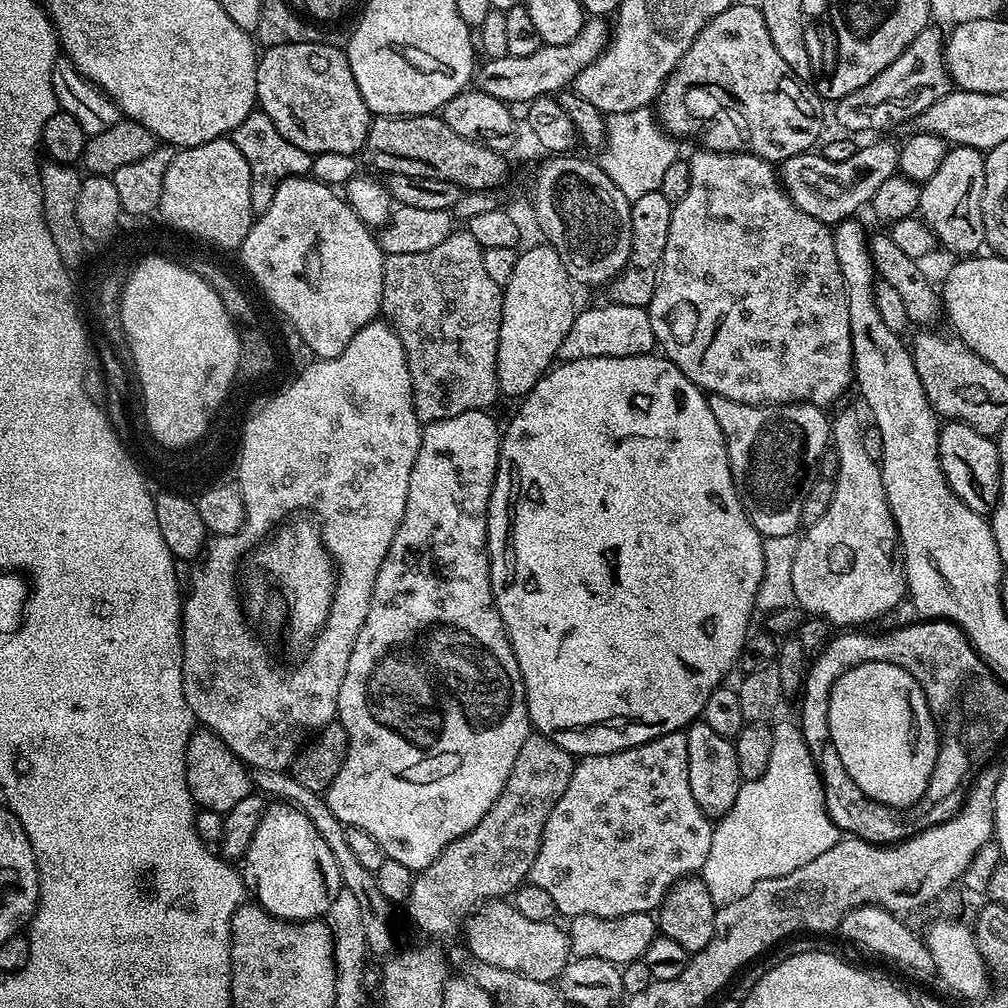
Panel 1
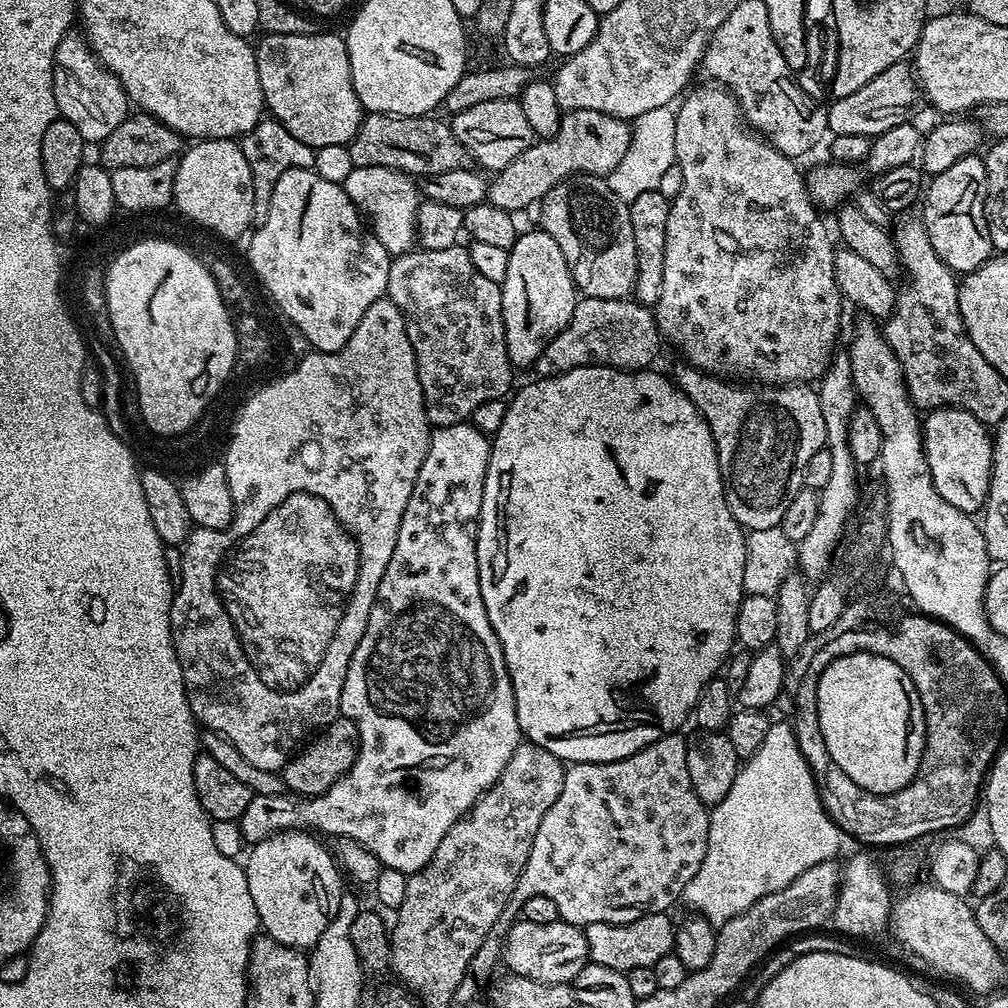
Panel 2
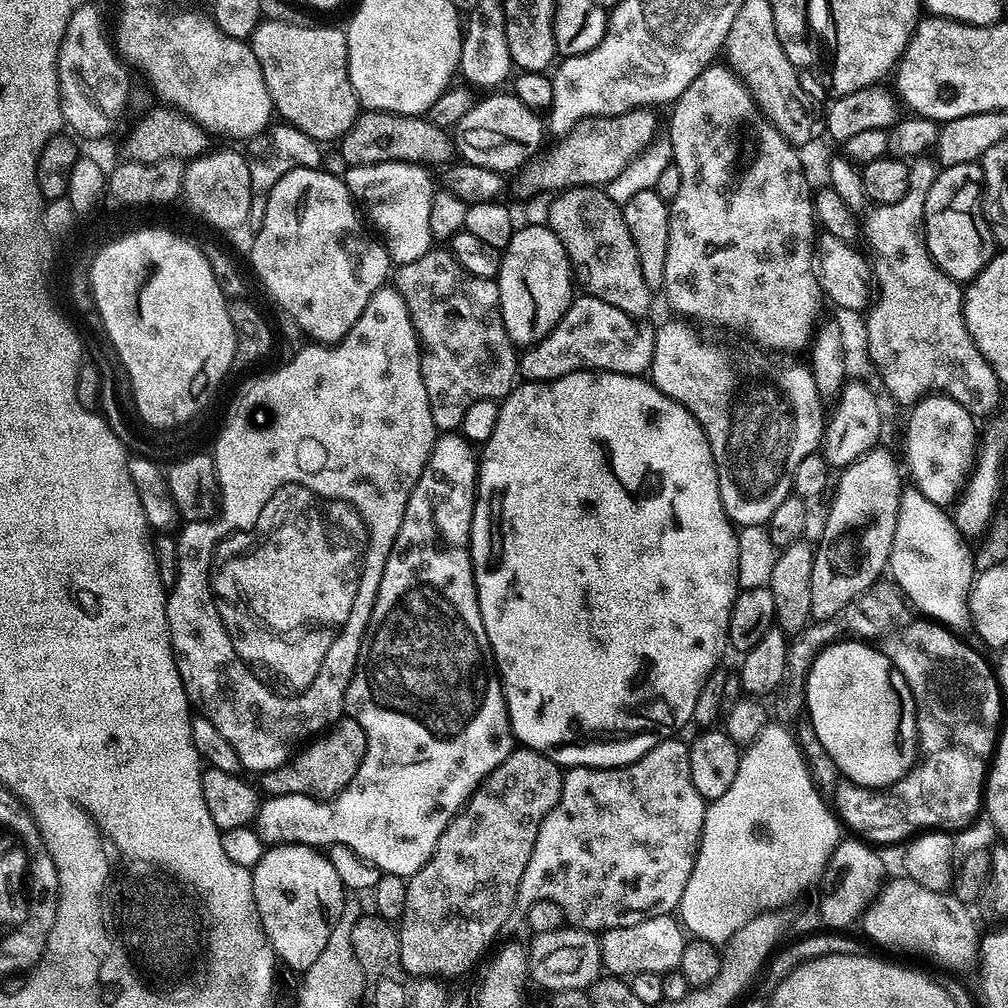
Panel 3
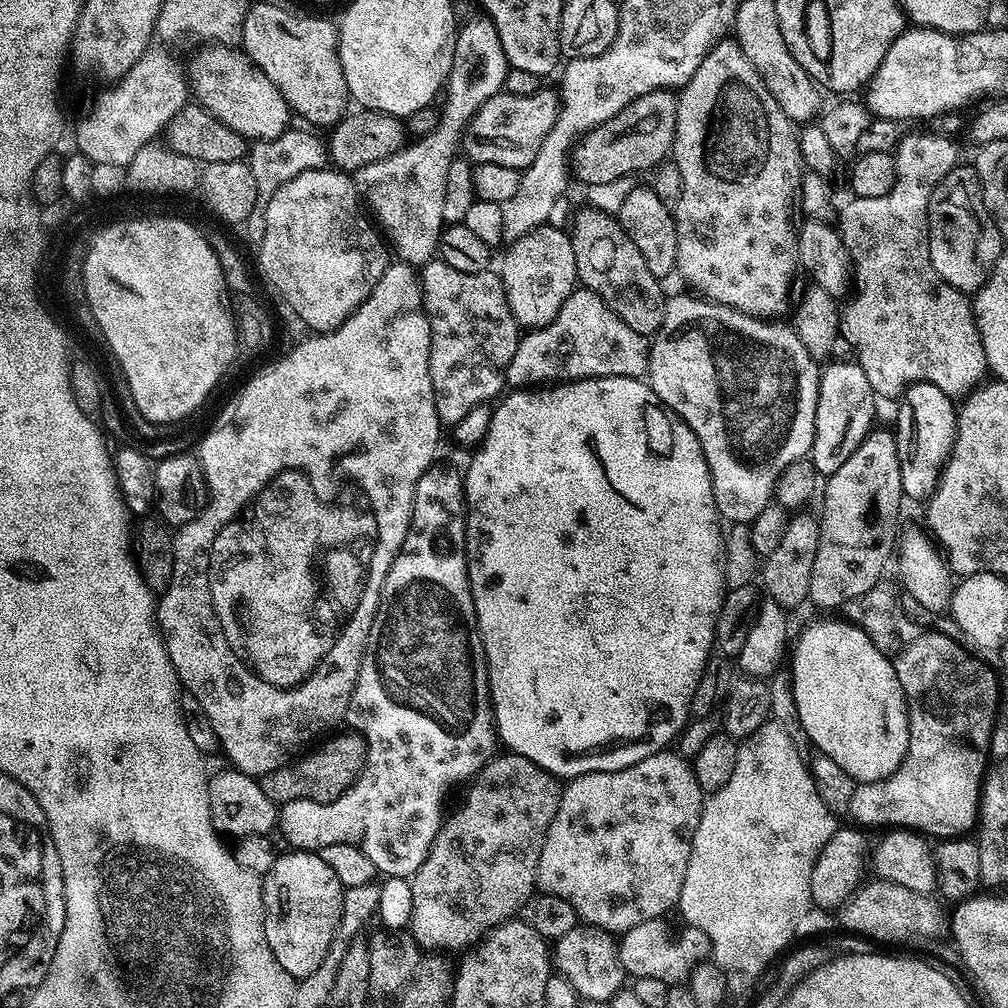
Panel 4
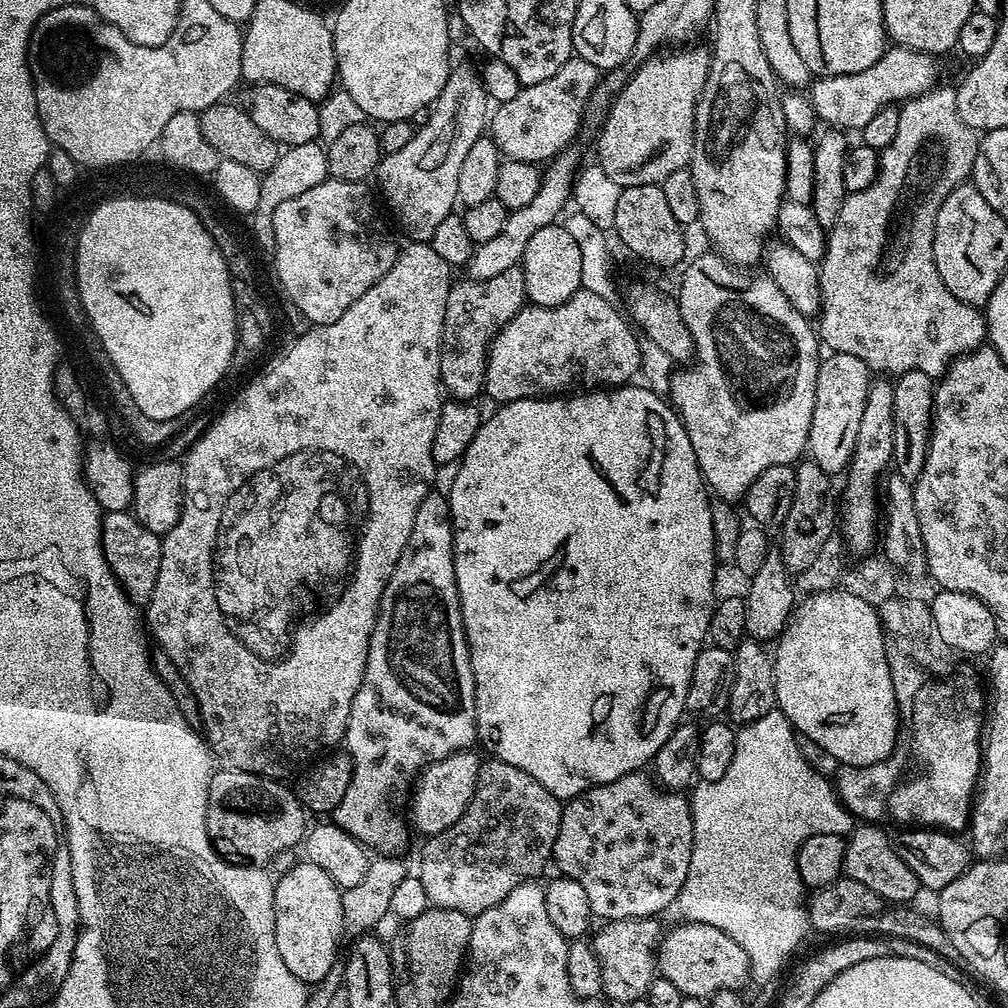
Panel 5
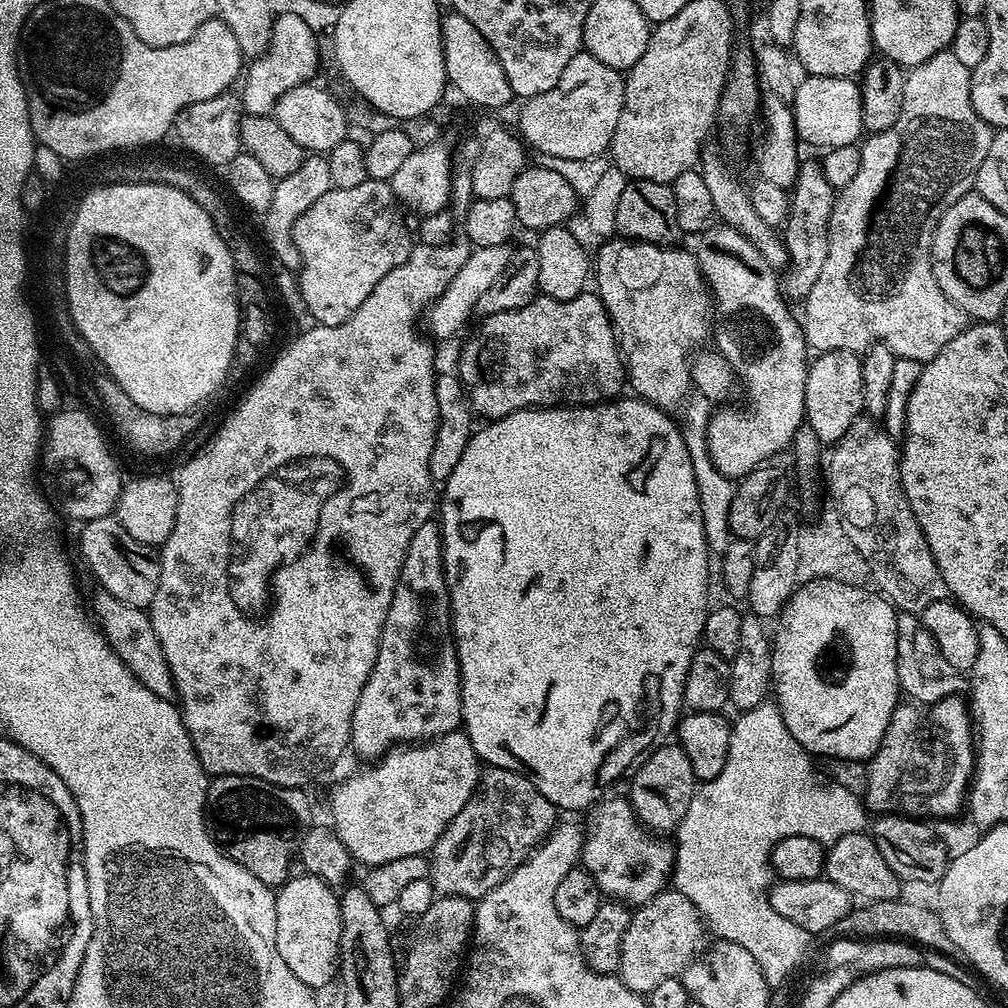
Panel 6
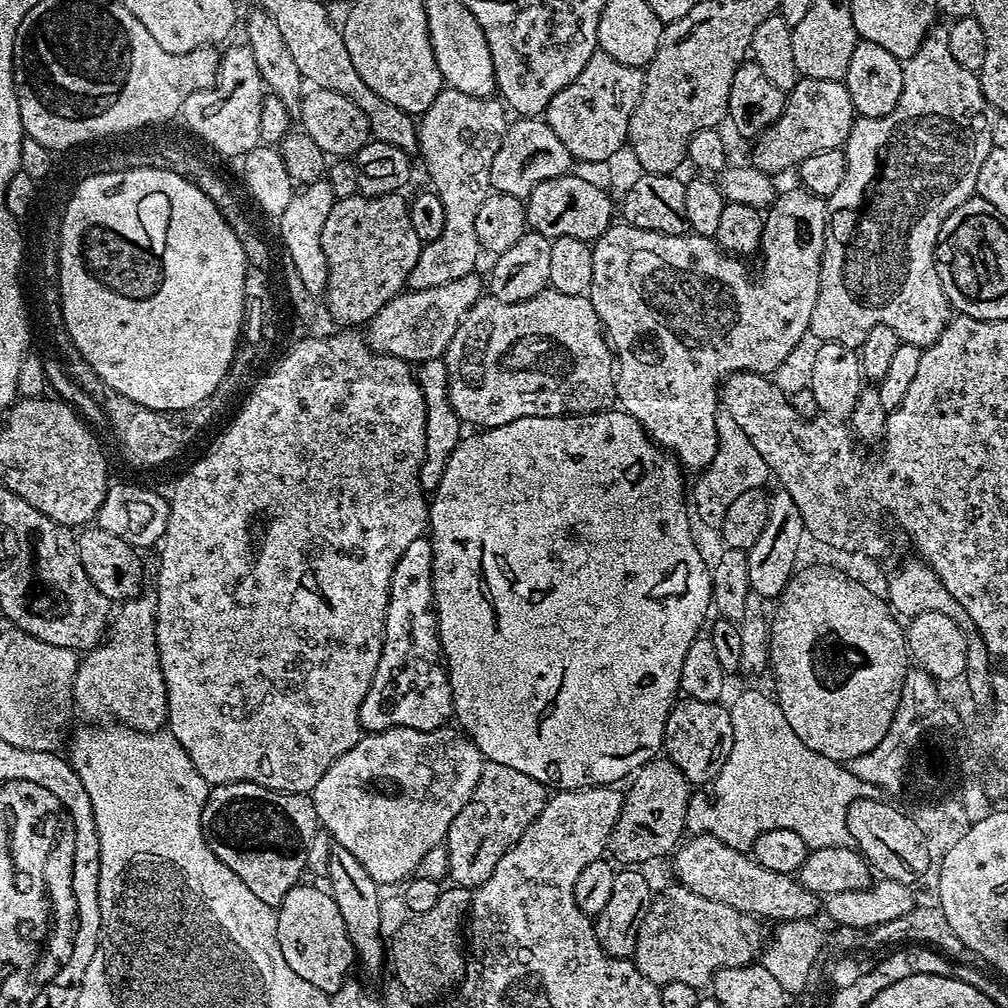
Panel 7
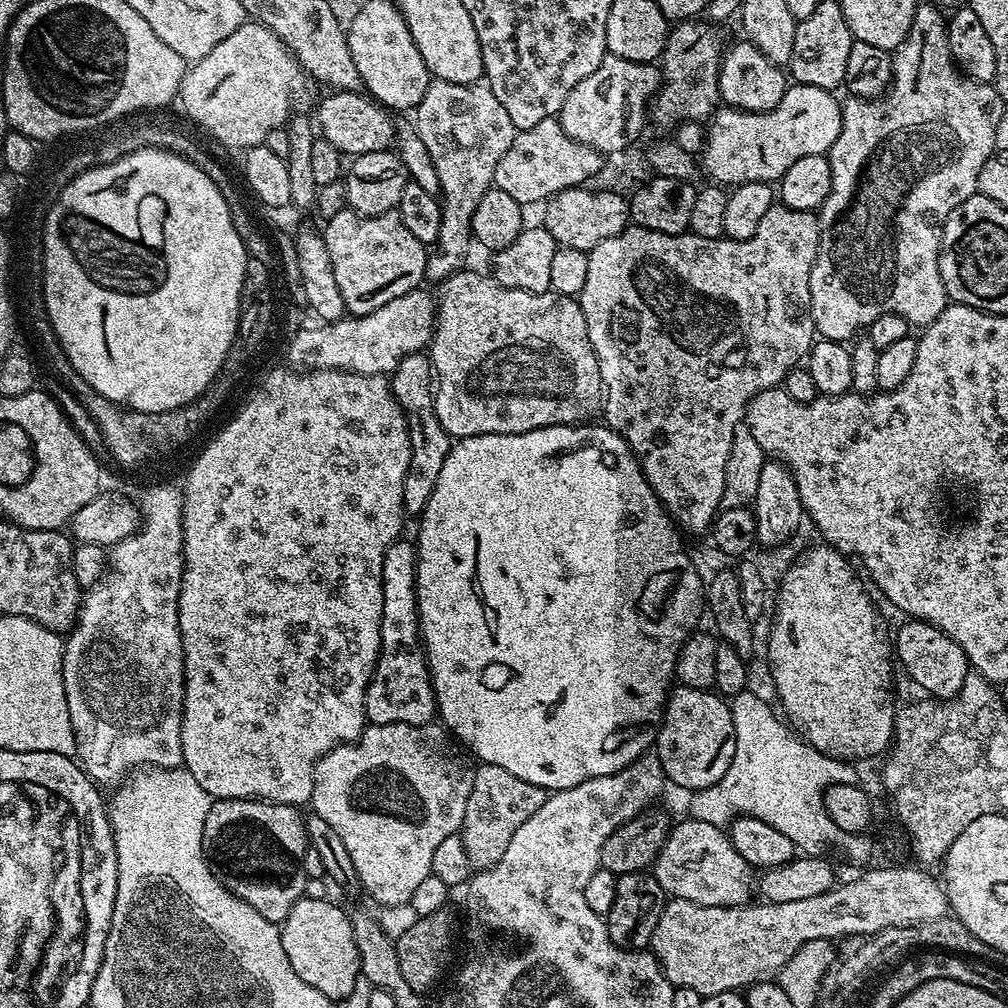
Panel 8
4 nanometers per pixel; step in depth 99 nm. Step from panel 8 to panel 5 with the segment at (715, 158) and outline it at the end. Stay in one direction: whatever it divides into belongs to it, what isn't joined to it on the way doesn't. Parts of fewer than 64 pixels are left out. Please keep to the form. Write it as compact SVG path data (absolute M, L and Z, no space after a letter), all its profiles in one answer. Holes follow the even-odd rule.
M889 47L874 66L858 74L819 77L810 88L812 108L825 125L841 130L862 129L888 104L899 105L937 87L936 60L935 55L917 52L915 48Z

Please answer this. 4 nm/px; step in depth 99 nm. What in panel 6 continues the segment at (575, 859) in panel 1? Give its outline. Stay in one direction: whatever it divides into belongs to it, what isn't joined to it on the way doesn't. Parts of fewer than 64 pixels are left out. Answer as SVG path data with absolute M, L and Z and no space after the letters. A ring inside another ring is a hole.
M623 795L610 796L591 809L592 825L587 825L584 833L579 863L592 875L594 882L598 882L605 897L639 906L669 887L676 849L671 839L641 825L632 810L631 800Z

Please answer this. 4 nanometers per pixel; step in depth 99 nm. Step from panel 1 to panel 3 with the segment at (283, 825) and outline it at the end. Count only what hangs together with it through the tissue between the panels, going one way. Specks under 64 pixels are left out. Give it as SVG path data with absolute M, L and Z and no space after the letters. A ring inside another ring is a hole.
M277 844L269 847L251 869L254 902L266 938L279 963L303 974L330 942L330 930L346 907L346 890L323 851L308 844Z

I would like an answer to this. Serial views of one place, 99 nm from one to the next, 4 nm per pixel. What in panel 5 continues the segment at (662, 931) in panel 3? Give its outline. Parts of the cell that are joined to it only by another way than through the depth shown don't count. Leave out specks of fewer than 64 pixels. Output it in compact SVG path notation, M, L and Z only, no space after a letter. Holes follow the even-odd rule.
M680 922L677 928L672 928L663 933L656 950L656 970L661 976L665 976L685 996L698 996L707 998L715 992L743 989L744 983L750 980L750 962L746 958L746 952L730 934L718 930L718 926L706 926L705 924L693 924Z

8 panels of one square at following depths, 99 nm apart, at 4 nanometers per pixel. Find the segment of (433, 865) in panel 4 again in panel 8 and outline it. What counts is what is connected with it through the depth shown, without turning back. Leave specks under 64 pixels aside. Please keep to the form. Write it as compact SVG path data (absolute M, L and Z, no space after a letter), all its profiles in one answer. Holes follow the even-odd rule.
M481 763L479 767L472 777L470 802L466 802L466 814L458 835L471 867L483 870L494 867L498 858L506 854L506 846L510 846L510 838L514 838L518 826L546 802L549 793L534 786L534 782L526 782L526 778L518 778L518 774L510 774L510 770L502 770L502 766Z

